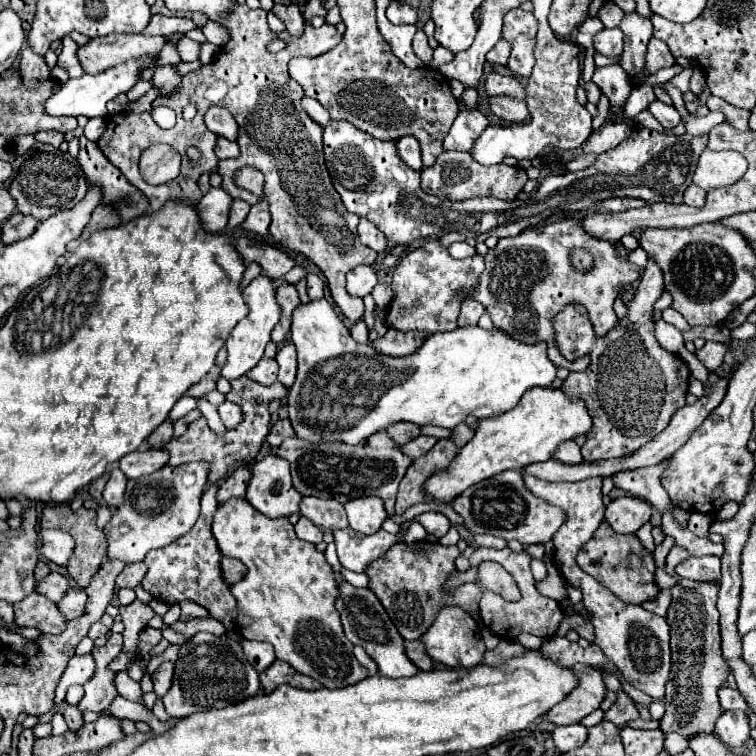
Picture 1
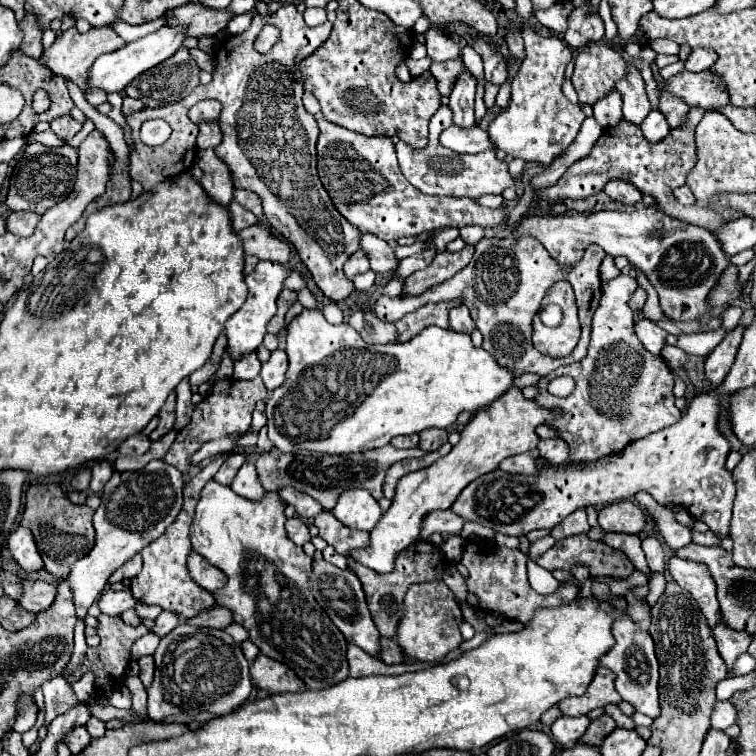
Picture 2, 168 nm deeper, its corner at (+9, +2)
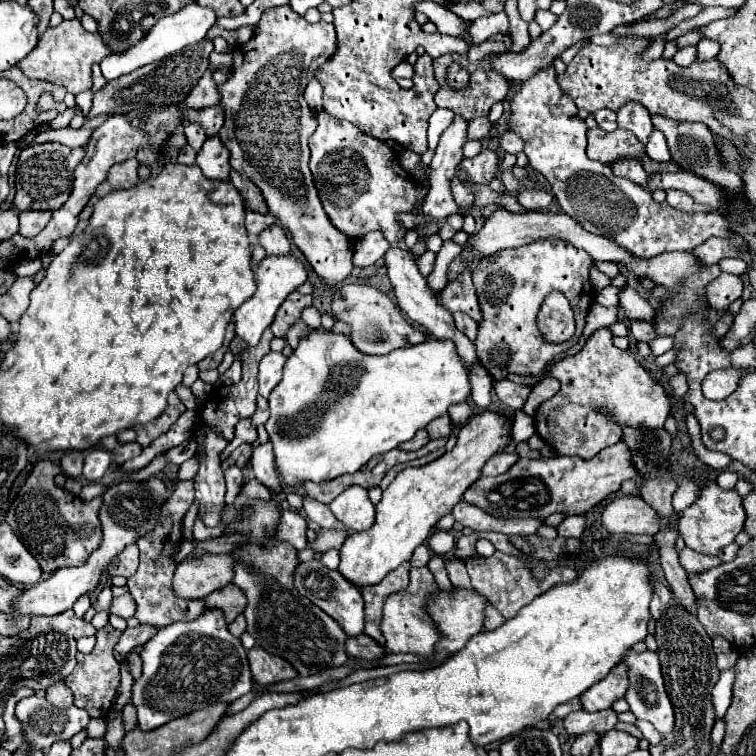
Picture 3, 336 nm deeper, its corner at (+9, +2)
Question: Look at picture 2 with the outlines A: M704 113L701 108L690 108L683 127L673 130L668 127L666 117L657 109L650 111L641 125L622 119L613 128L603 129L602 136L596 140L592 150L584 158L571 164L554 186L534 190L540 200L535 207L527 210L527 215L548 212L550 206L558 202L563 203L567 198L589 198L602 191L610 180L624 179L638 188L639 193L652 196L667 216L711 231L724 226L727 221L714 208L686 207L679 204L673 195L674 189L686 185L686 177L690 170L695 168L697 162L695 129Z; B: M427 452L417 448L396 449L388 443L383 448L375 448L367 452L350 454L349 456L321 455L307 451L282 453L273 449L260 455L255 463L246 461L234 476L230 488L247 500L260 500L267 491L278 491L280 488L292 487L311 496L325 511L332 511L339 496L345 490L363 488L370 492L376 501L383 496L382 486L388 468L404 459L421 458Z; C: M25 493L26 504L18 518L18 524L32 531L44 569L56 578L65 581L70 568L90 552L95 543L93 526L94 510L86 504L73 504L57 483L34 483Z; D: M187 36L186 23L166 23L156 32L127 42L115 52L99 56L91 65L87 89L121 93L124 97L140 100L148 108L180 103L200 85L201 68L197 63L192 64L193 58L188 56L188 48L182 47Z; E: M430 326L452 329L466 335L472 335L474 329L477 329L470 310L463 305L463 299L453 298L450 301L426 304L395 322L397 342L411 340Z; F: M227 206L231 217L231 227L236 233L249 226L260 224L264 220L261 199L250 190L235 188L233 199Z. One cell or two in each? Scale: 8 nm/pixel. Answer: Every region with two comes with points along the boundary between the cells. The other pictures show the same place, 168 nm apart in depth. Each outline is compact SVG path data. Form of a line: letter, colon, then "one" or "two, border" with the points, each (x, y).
A: two, border (640, 125), (641, 133), (650, 142), (659, 141), (671, 131)
B: two, border (255, 463), (257, 480), (266, 491)
C: one
D: two, border (183, 47), (180, 47), (168, 58), (138, 75), (120, 92)
E: two, border (462, 305), (456, 305), (448, 313), (449, 328)
F: two, border (232, 199), (248, 209), (260, 221)

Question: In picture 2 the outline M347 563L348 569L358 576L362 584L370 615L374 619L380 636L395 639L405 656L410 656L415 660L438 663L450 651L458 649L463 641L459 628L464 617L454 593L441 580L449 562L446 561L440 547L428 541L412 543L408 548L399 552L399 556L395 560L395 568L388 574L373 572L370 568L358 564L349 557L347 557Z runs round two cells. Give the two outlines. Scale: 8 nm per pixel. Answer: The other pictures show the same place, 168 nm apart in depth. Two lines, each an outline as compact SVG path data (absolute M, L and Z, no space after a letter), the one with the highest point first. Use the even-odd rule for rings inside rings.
M417 541L399 552L399 556L395 560L395 568L388 574L373 572L370 568L358 564L349 557L347 557L347 563L348 569L358 576L362 584L370 615L374 619L374 624L380 632L380 636L395 639L398 620L401 620L404 607L404 596L408 588L411 584L442 579L449 562L446 561L440 547L428 541Z
M443 580L411 584L403 600L401 620L398 620L395 641L405 656L427 662L438 663L446 655L458 649L463 641L460 624L464 621L454 593Z

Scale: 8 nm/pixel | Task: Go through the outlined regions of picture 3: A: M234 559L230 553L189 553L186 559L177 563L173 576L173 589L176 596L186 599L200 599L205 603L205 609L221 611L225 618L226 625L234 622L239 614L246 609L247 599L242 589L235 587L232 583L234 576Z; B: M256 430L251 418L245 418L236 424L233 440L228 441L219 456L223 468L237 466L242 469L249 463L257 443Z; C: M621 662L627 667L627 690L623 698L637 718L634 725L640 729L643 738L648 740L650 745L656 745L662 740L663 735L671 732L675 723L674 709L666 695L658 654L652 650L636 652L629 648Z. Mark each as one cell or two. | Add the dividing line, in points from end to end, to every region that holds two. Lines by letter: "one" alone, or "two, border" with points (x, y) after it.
A: two, border (231, 583), (212, 591), (203, 599)
B: two, border (253, 446), (242, 443), (222, 463)
C: two, border (637, 719), (645, 719), (662, 735)

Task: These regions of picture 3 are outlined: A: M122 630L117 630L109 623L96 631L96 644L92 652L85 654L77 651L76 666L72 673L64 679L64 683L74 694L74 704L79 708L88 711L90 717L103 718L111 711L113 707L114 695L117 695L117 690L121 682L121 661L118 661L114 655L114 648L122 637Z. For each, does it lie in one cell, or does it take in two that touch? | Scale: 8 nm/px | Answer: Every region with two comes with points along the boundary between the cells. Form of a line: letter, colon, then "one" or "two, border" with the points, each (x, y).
A: one

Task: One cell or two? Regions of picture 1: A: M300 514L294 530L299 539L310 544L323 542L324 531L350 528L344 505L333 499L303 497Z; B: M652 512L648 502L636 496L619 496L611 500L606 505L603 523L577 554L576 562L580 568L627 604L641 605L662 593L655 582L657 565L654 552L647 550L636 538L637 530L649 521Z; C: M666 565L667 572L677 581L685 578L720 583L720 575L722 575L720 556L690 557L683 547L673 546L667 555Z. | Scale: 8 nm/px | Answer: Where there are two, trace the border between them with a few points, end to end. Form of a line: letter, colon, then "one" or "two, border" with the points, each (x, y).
A: two, border (301, 515), (305, 515), (325, 530)
B: two, border (604, 521), (616, 533), (635, 533)
C: two, border (689, 557), (681, 561), (674, 568), (680, 577)

